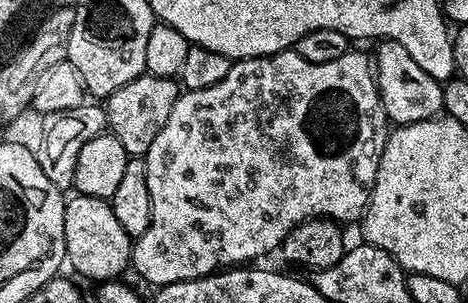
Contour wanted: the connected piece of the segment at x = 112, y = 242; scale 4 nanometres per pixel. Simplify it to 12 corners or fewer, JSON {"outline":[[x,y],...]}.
{"outline":[[65,203],[66,263],[94,282],[122,277],[133,237],[110,203]]}

